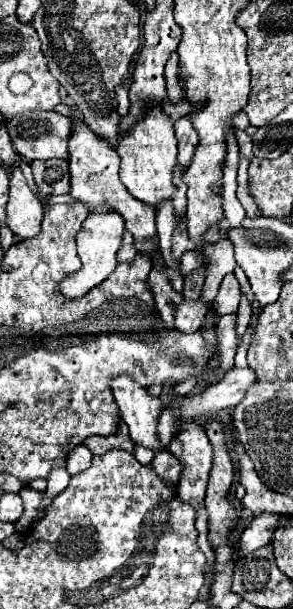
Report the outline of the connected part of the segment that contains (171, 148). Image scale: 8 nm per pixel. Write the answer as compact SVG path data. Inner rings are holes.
M157 107L157 111L149 111L149 115L141 119L141 123L135 123L133 131L119 139L117 153L121 157L121 183L133 197L153 207L157 207L159 201L173 197L175 187L171 179L173 165L177 163L177 137L173 131L173 123L165 115L163 107Z

